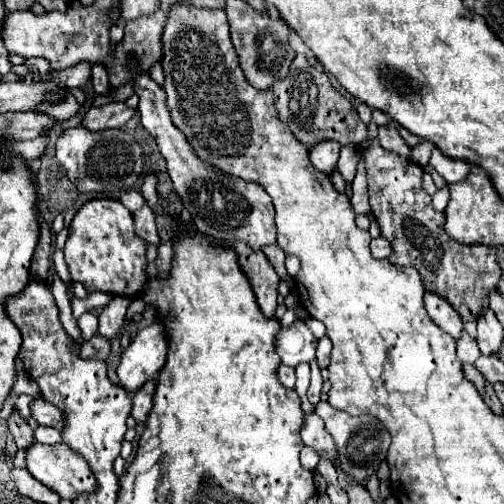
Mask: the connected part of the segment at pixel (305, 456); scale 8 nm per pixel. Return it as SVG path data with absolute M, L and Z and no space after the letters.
M303 447L303 451L301 451L301 465L305 469L309 469L309 471L315 471L315 465L317 463L319 463L317 453L313 449L309 449L309 447Z

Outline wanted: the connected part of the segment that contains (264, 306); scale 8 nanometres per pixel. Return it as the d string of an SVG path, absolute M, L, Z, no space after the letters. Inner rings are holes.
M235 241L233 247L239 255L241 269L245 271L245 275L251 281L251 287L255 291L255 297L257 297L257 303L259 303L263 315L273 317L275 307L277 307L277 295L279 295L277 271L273 269L273 265L269 263L269 259L265 257L263 251L249 249L249 245L245 245L245 241Z

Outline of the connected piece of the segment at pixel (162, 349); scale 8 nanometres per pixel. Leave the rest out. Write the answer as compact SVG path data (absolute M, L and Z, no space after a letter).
M153 323L137 333L137 337L123 349L117 375L127 393L137 393L145 381L155 379L165 365L167 339L163 323Z

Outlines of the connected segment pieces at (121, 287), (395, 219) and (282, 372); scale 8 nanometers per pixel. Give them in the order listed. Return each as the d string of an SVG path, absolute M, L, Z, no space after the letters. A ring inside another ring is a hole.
M91 199L75 213L63 253L71 279L83 283L89 293L103 291L113 295L139 295L147 283L145 247L147 243L133 231L129 209L125 209L117 199Z
M369 139L369 147L365 149L365 171L367 171L367 181L369 181L369 201L371 201L371 213L377 219L381 227L381 235L391 241L393 245L393 255L389 257L391 263L395 265L411 265L421 273L421 281L425 289L439 293L443 299L451 303L451 307L461 315L463 319L463 329L475 337L475 321L489 307L487 303L487 293L491 289L497 289L499 277L501 277L501 267L495 261L495 249L489 249L489 245L457 245L453 237L449 237L443 229L445 225L445 215L437 213L431 205L431 197L423 191L421 187L421 175L423 169L399 155L391 155L379 145L379 139Z
M279 365L279 381L287 387L287 389L295 389L295 369L287 367L287 365Z

